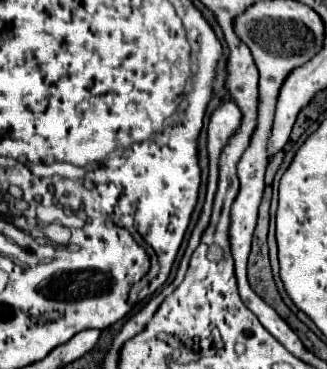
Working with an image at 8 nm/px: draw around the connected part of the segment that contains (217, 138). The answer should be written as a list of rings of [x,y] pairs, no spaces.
[[[234,102],[222,104],[210,118],[208,124],[208,156],[210,156],[210,170],[212,166],[216,172],[220,170],[220,154],[232,134],[236,134],[238,126],[242,122],[242,112]]]

